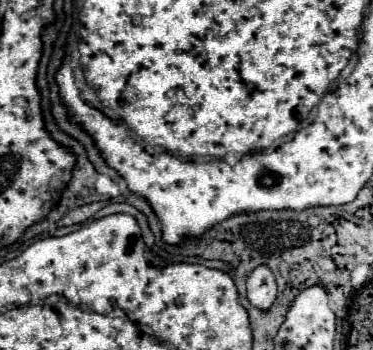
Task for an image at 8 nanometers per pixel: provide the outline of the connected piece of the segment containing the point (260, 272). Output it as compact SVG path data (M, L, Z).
M267 265L255 267L247 277L247 299L259 309L271 307L277 295L277 283Z

